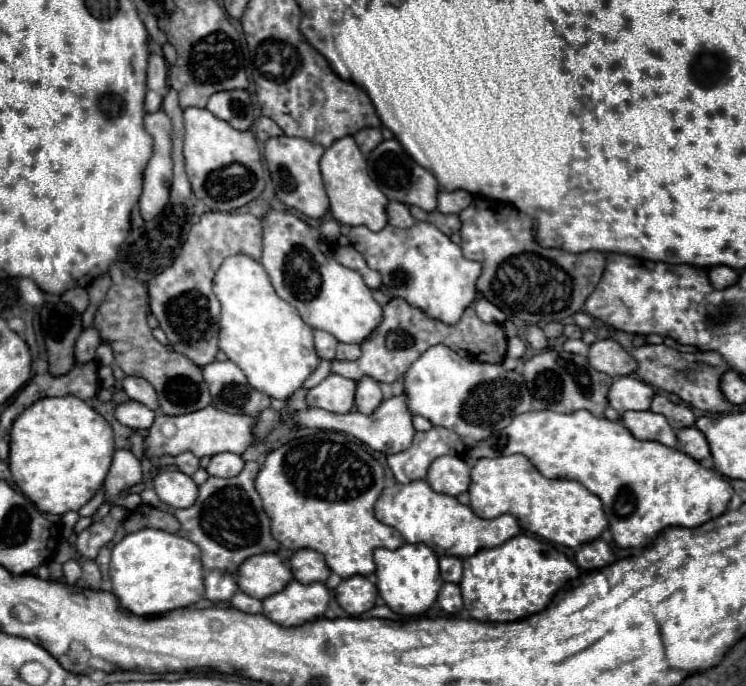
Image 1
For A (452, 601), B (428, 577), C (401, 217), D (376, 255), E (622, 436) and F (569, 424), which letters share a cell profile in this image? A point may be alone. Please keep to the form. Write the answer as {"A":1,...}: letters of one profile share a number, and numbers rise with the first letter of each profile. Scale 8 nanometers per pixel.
{"A":1,"B":2,"C":3,"D":4,"E":5,"F":5}

